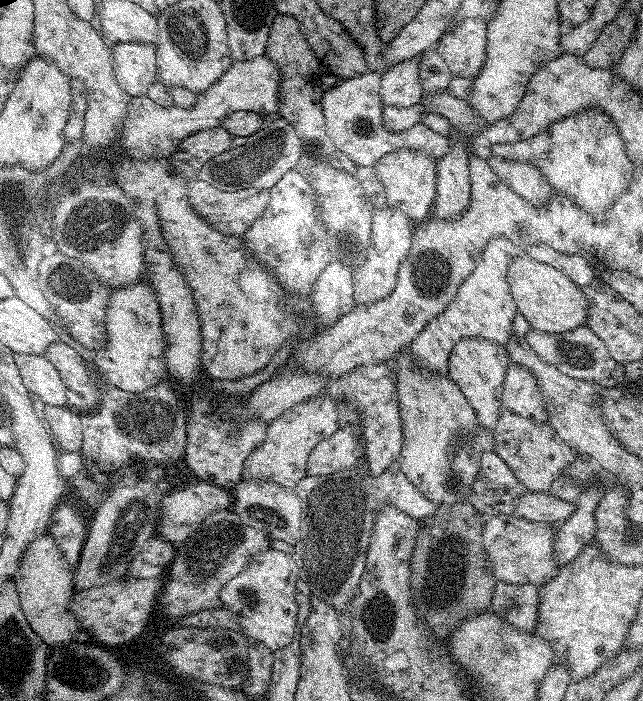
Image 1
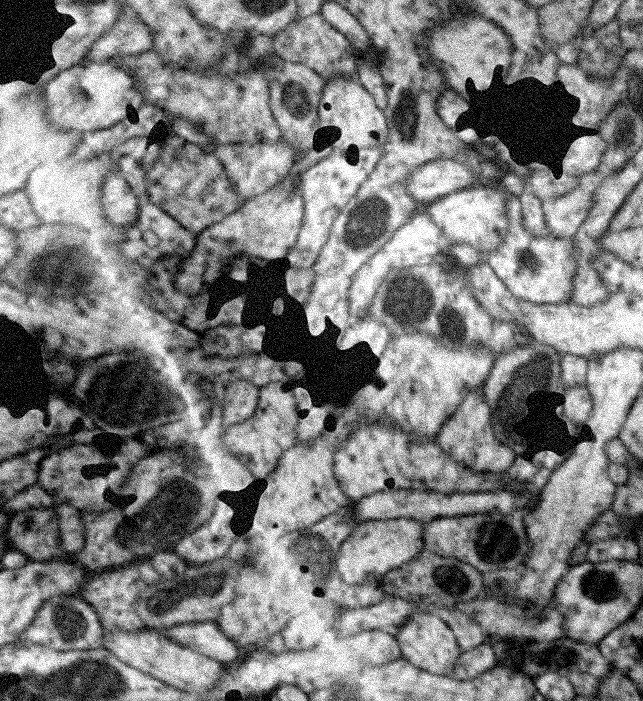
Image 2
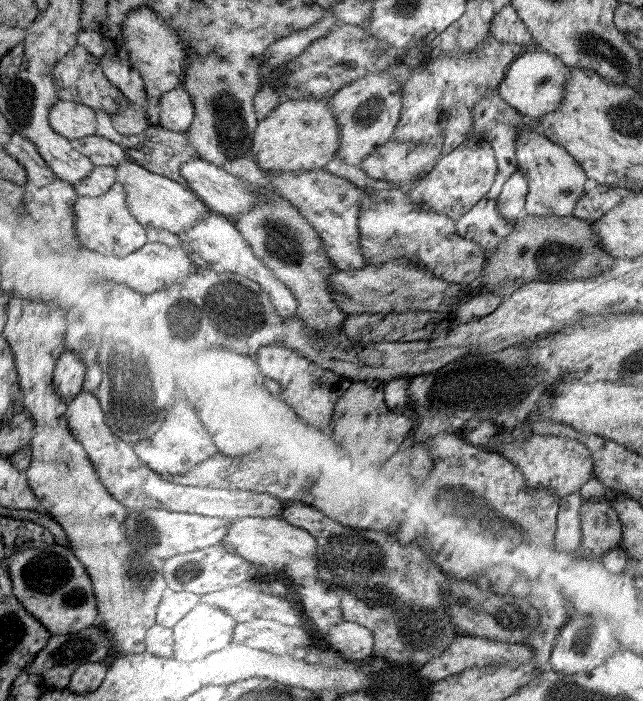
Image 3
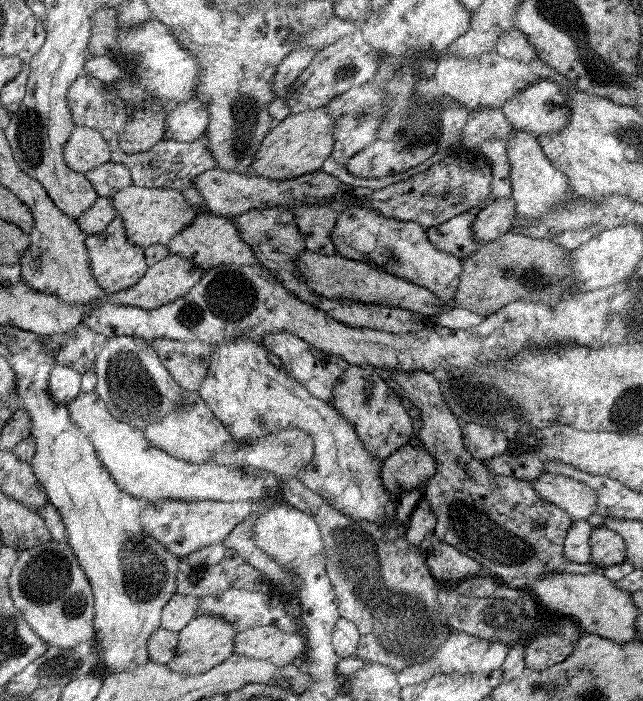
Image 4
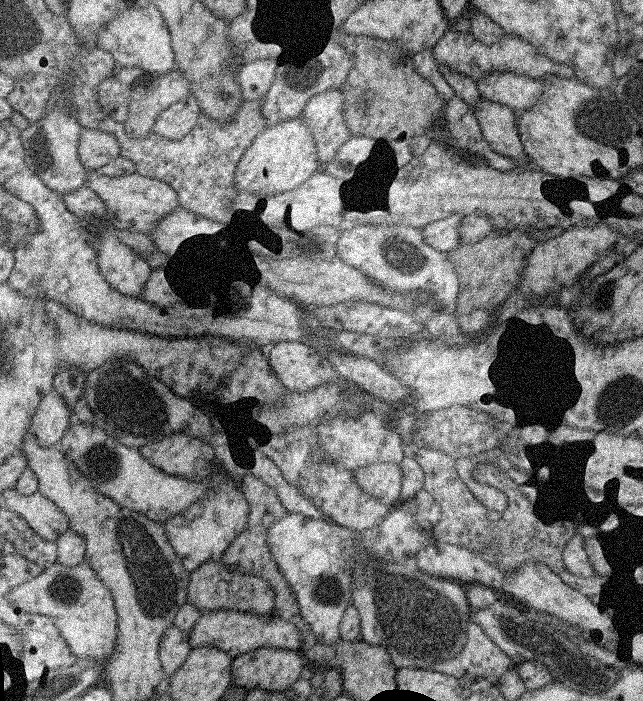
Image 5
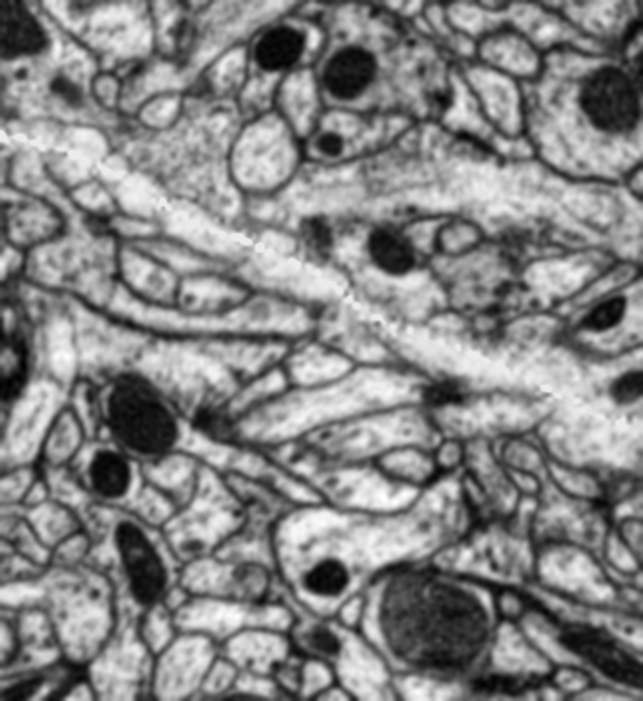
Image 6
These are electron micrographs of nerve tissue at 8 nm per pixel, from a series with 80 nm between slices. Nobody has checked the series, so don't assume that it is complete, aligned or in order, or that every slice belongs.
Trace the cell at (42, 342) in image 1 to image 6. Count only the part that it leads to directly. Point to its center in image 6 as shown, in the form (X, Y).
(180, 668)

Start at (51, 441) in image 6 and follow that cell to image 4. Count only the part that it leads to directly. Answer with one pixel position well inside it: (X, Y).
(63, 385)

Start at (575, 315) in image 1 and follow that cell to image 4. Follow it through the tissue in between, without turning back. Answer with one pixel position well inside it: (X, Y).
(298, 146)

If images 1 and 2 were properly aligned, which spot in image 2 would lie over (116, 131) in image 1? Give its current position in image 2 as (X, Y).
(582, 518)

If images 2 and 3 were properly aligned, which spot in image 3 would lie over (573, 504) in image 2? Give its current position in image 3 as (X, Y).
(69, 489)

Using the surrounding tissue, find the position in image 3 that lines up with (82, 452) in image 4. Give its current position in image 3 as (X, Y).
(75, 466)

